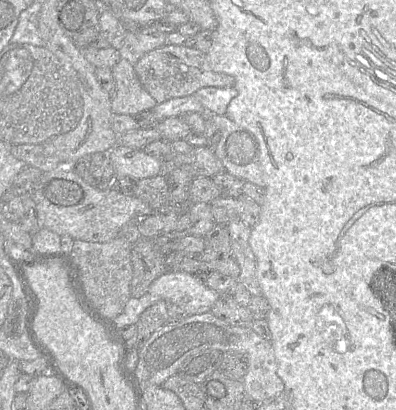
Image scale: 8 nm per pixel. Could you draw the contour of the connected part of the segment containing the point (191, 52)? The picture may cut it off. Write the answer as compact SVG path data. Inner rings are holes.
M165 44L141 57L134 69L142 86L157 103L193 95L203 87L234 87L233 76L214 72L207 61L207 54L195 47Z

